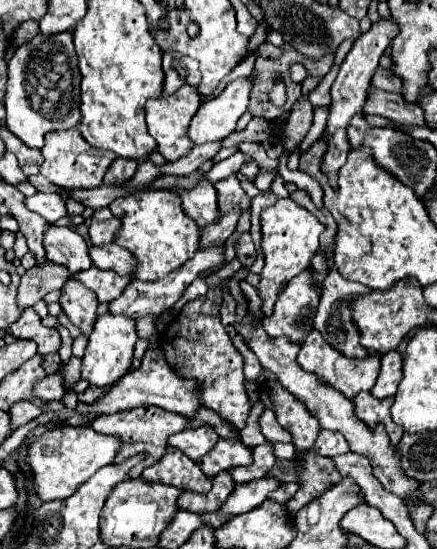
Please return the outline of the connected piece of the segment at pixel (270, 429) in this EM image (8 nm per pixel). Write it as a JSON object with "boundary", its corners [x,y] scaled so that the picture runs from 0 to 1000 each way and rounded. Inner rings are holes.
{"boundary":[[[604,745],[600,756],[595,756],[595,763],[590,763],[590,770],[595,770],[600,792],[604,792],[618,807],[632,807],[632,803],[664,807],[664,789],[654,789],[654,785],[645,781],[645,774],[636,774],[636,770],[627,767],[627,749],[622,749],[622,745]]]}

